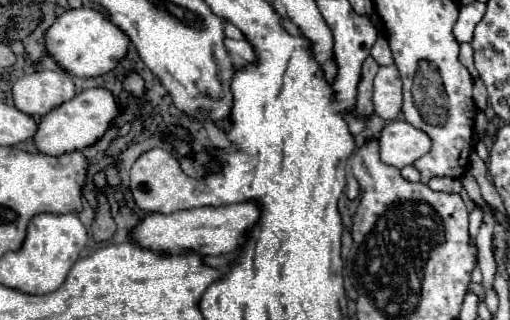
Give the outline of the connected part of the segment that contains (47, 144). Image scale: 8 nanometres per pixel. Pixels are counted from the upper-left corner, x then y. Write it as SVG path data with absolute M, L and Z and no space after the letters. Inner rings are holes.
M104 87L84 89L74 99L62 103L60 107L56 107L54 111L50 111L48 115L42 117L38 131L34 135L34 143L46 155L62 155L62 153L70 153L70 151L82 151L90 145L94 145L110 129L110 123L118 115L120 115L120 107L116 103L116 97L108 89L104 89Z

